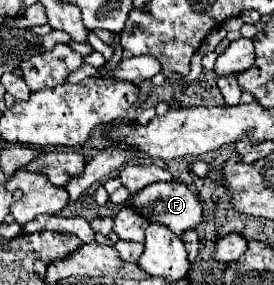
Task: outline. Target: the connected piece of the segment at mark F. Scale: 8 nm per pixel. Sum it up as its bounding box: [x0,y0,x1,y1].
[130,181,202,235]

